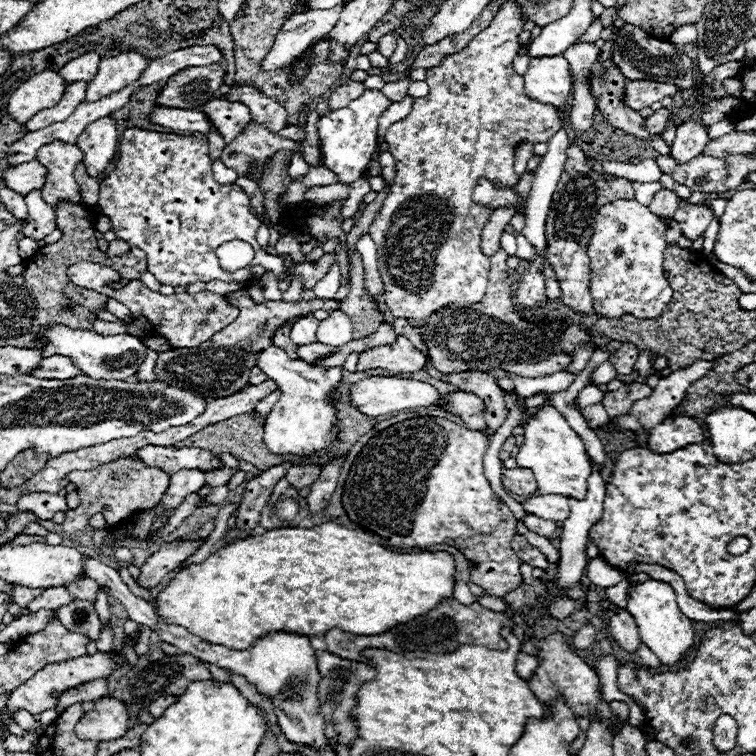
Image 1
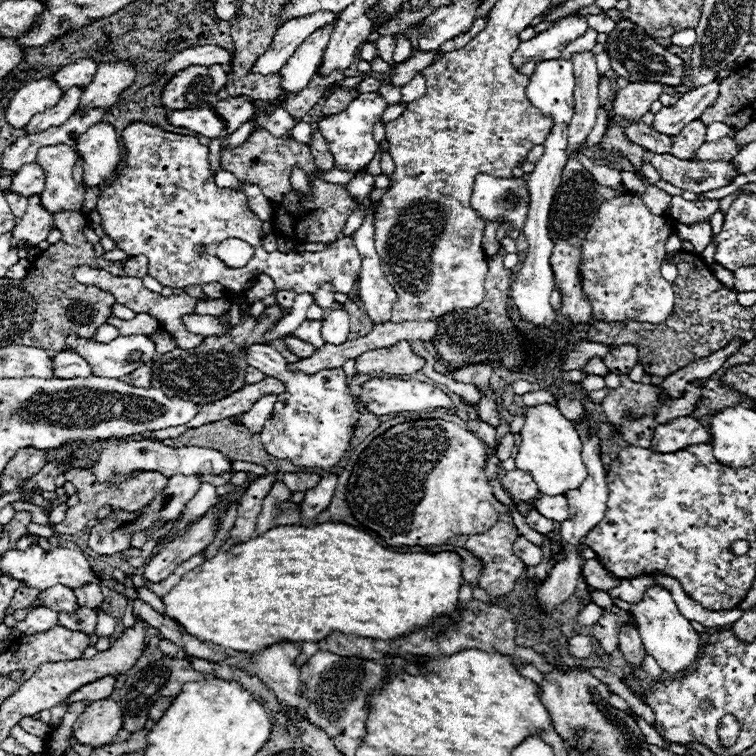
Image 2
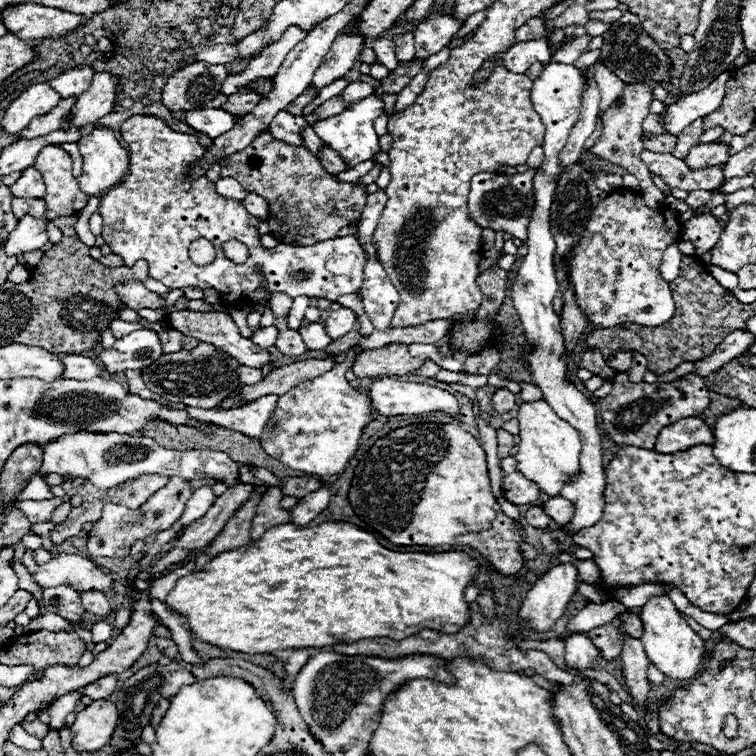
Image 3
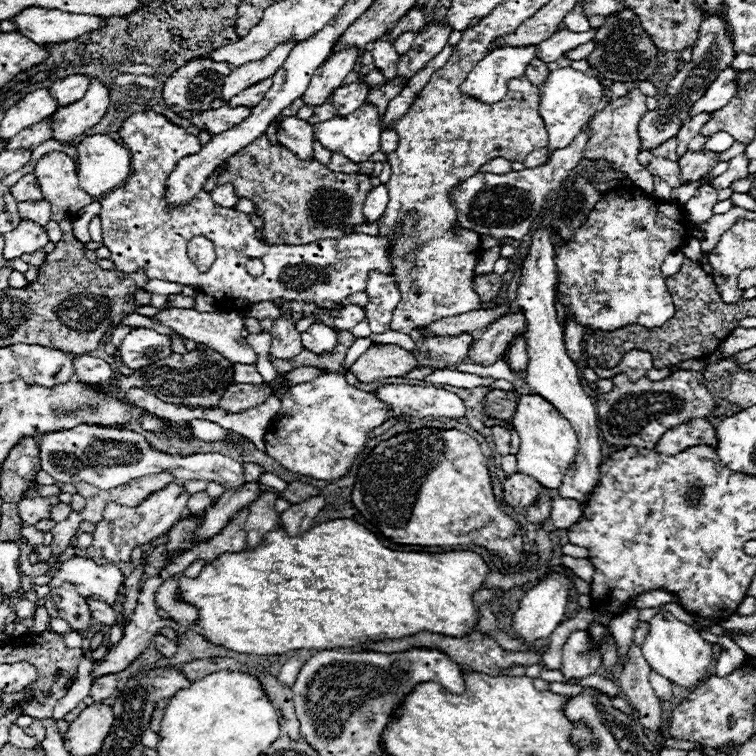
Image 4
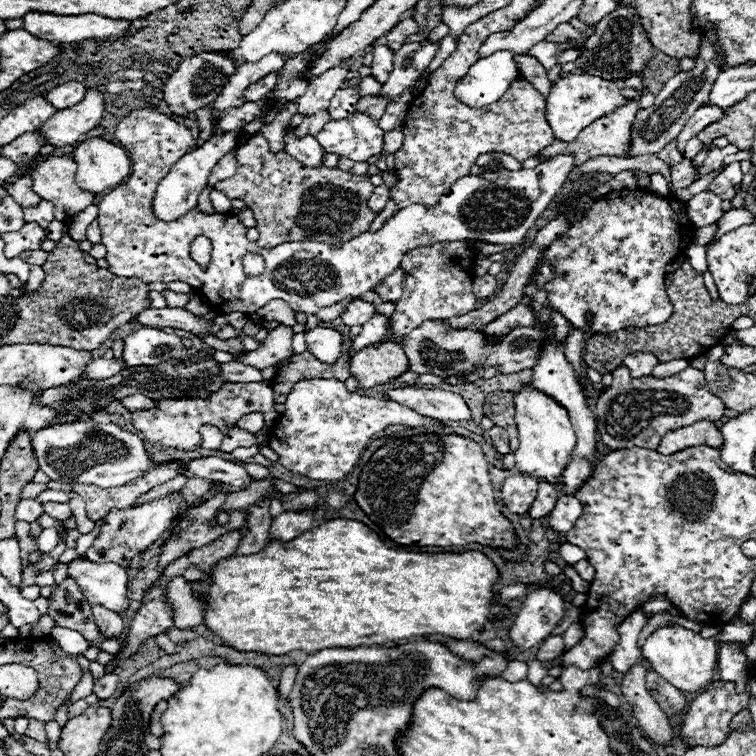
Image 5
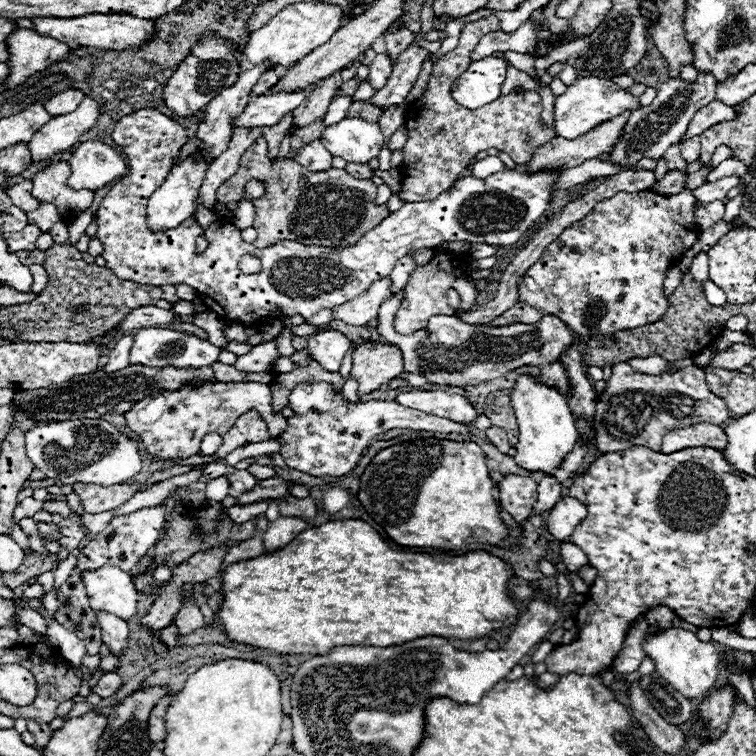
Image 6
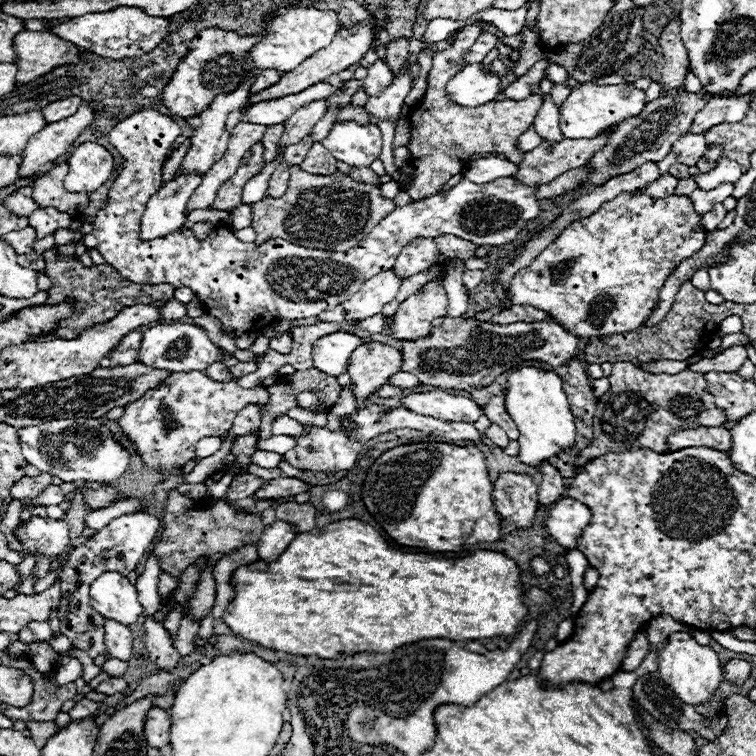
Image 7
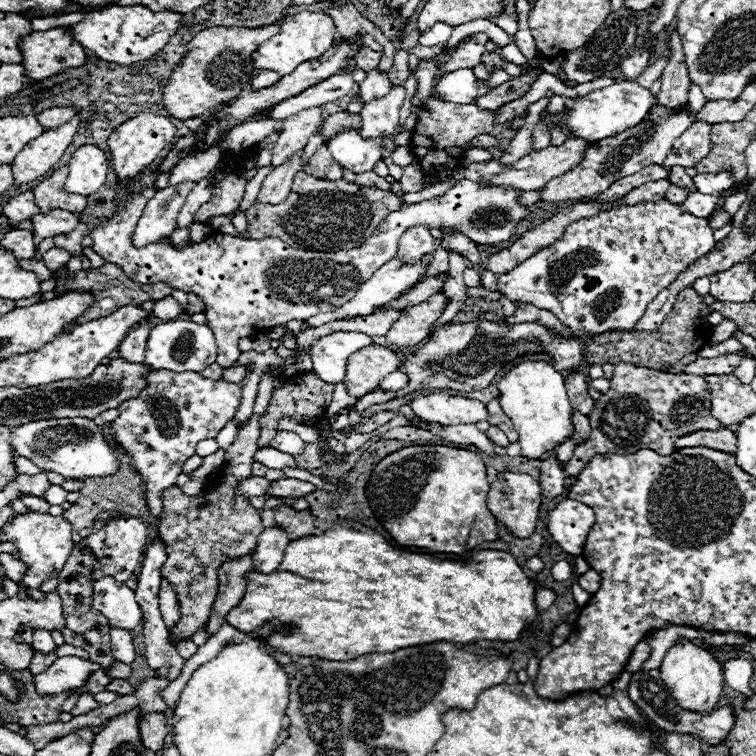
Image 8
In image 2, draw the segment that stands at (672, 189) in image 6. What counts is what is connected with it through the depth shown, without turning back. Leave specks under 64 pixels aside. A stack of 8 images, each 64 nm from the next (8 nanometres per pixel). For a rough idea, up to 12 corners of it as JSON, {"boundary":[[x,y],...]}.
{"boundary":[[732,136],[702,144],[692,160],[732,160],[742,148]]}

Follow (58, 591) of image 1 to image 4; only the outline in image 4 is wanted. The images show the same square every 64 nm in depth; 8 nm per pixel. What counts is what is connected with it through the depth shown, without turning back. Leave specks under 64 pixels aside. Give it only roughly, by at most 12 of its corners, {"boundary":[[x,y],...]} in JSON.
{"boundary":[[74,584],[52,588],[44,602],[52,618],[92,630],[86,598]]}

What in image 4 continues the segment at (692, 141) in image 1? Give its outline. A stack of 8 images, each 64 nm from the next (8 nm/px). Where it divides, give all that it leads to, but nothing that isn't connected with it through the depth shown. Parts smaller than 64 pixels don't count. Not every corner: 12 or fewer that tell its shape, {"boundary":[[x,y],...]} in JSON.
{"boundary":[[702,112],[690,118],[678,132],[678,156],[686,154],[688,142],[712,114]]}

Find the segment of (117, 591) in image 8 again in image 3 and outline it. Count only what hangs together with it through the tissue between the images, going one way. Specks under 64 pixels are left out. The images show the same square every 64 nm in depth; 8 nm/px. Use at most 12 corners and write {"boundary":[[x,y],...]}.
{"boundary":[[34,550],[22,564],[40,588],[72,586],[76,592],[110,592],[112,576],[82,554],[56,554],[36,564]]}

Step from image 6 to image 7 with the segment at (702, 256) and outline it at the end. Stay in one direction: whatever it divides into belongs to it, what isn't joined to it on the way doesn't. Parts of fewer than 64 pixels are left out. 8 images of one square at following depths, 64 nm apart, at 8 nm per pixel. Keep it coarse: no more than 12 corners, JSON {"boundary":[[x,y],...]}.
{"boundary":[[698,268],[692,276],[692,284],[704,292],[710,288],[706,268]]}

